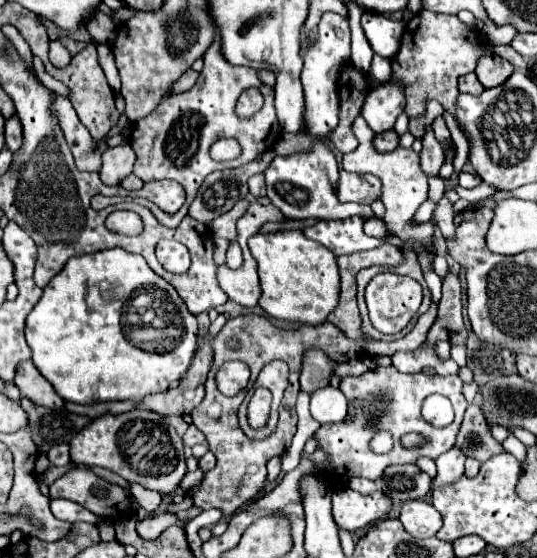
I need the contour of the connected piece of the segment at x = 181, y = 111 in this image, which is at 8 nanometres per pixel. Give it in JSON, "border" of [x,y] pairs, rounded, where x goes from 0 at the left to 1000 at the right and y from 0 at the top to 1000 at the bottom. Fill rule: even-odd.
{"border":[[[402,66],[380,99],[380,120],[372,127],[365,152],[354,163],[309,174],[298,185],[298,192],[291,192],[272,213],[250,220],[242,253],[238,253],[253,274],[250,314],[261,317],[268,328],[291,324],[291,321],[331,324],[346,339],[346,364],[331,375],[331,382],[317,385],[272,357],[261,355],[250,360],[261,367],[272,367],[309,407],[331,407],[331,400],[346,389],[350,371],[361,360],[372,332],[395,306],[436,303],[466,289],[488,285],[488,278],[510,263],[518,246],[521,246],[521,224],[518,224],[514,199],[510,199],[510,156],[492,152],[480,142],[477,124],[439,120],[425,113],[413,95],[413,73],[410,66]],[[458,156],[480,156],[488,163],[492,192],[469,213],[443,213],[436,206],[436,185]],[[410,246],[436,246],[447,253],[451,278],[443,281],[443,289],[399,292],[391,285],[387,260]]]}

